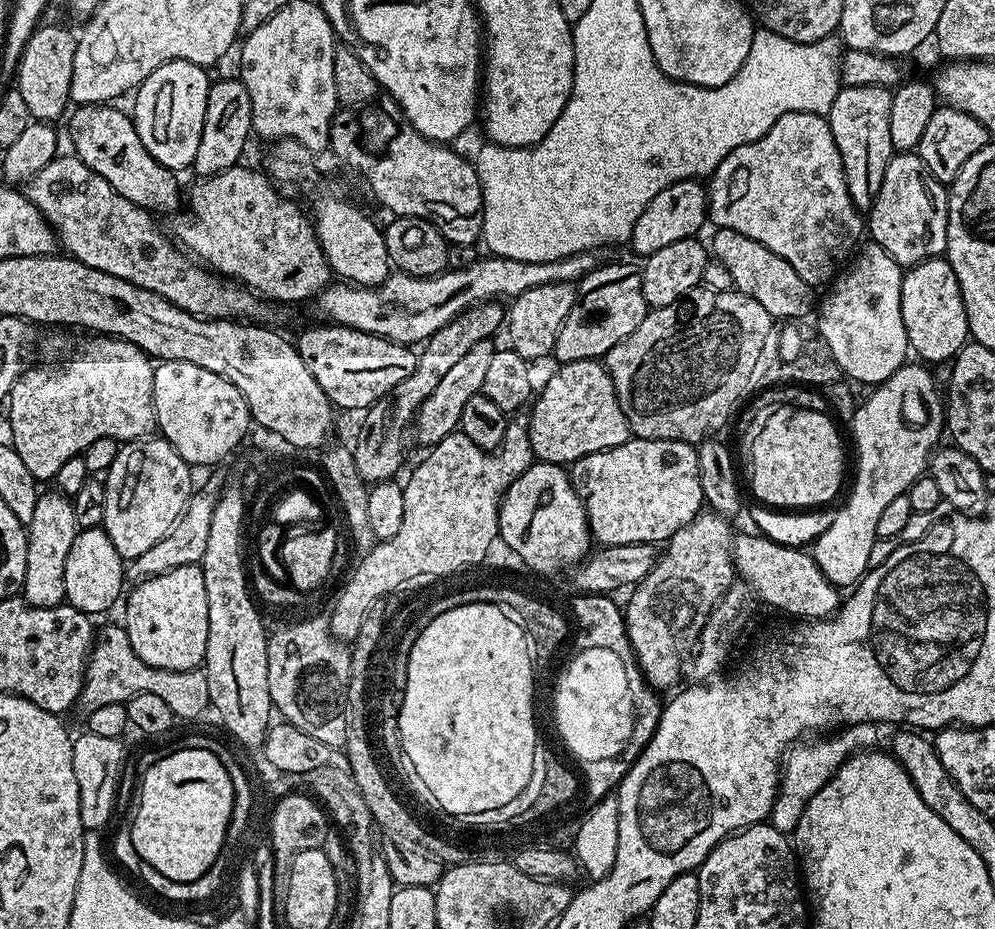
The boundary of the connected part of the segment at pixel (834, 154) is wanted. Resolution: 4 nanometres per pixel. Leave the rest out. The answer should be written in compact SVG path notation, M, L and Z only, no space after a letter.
M782 114L782 118L778 118L778 122L774 122L762 138L733 150L716 167L710 183L706 188L708 220L714 222L716 228L738 230L738 234L746 234L746 238L762 242L766 250L774 250L778 258L786 258L786 262L798 270L798 278L802 278L802 282L813 286L827 285L845 267L844 256L851 257L857 251L860 235L866 232L862 213L853 206L848 193L848 179L844 177L832 125L818 114Z

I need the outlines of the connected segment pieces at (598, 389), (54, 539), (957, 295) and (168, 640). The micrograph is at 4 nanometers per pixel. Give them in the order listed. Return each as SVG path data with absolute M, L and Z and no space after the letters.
M594 359L571 360L569 364L560 364L557 369L545 382L544 389L541 392L539 389L534 400L536 410L530 414L528 433L535 459L545 464L571 466L586 454L594 454L626 443L630 438L628 419L618 402L614 382L607 367L599 359Z
M59 490L41 491L34 507L34 516L26 525L28 553L26 554L26 578L22 589L23 599L34 608L53 608L65 603L64 571L66 554L74 546L78 531L71 499Z
M933 258L911 265L903 273L902 322L906 326L909 349L917 352L919 359L951 361L956 353L969 343L968 319L958 278L947 259Z
M200 564L178 566L161 576L139 581L128 596L128 637L134 654L152 668L181 672L201 667L208 641L208 599Z

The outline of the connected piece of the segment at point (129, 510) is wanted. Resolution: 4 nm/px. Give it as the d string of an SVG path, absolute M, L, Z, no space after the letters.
M152 439L121 443L118 458L108 467L104 480L106 514L102 527L125 562L138 559L150 546L166 538L168 531L180 521L194 491L193 469L180 457L178 450L174 450L168 440Z

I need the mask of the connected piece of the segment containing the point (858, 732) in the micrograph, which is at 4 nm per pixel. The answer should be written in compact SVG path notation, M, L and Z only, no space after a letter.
M862 721L839 729L838 734L821 735L819 738L813 739L816 740L813 744L797 742L791 745L782 757L782 771L776 801L772 807L771 824L779 832L795 833L809 798L841 768L844 761L853 753L876 750L881 747L880 730L882 728L879 723Z

